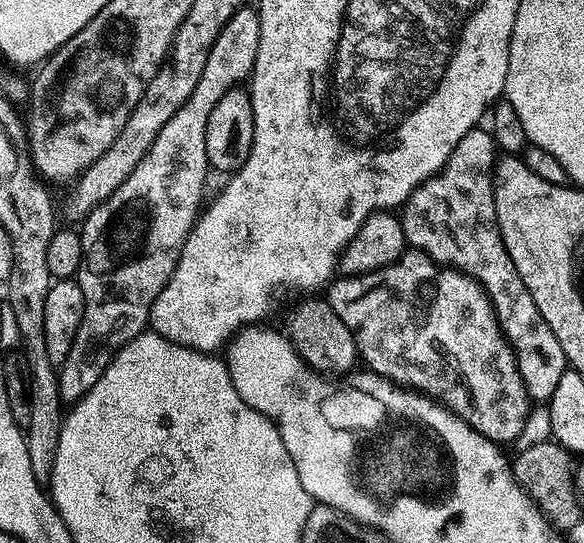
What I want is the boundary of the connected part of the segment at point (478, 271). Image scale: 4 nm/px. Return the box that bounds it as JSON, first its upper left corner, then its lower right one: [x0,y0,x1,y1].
[399,126,567,402]

